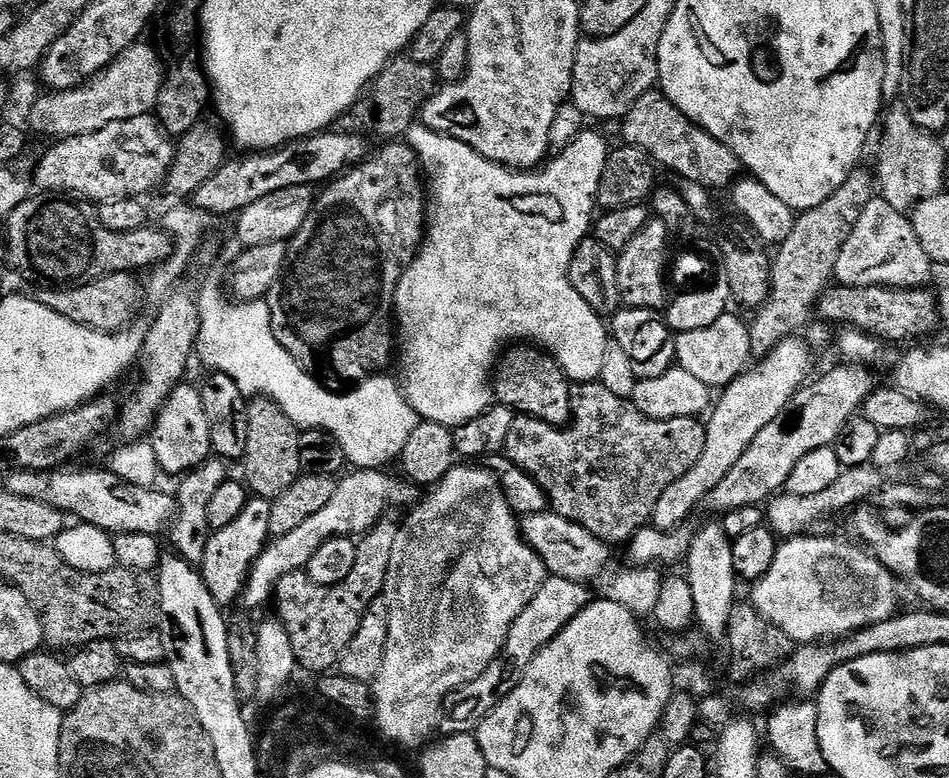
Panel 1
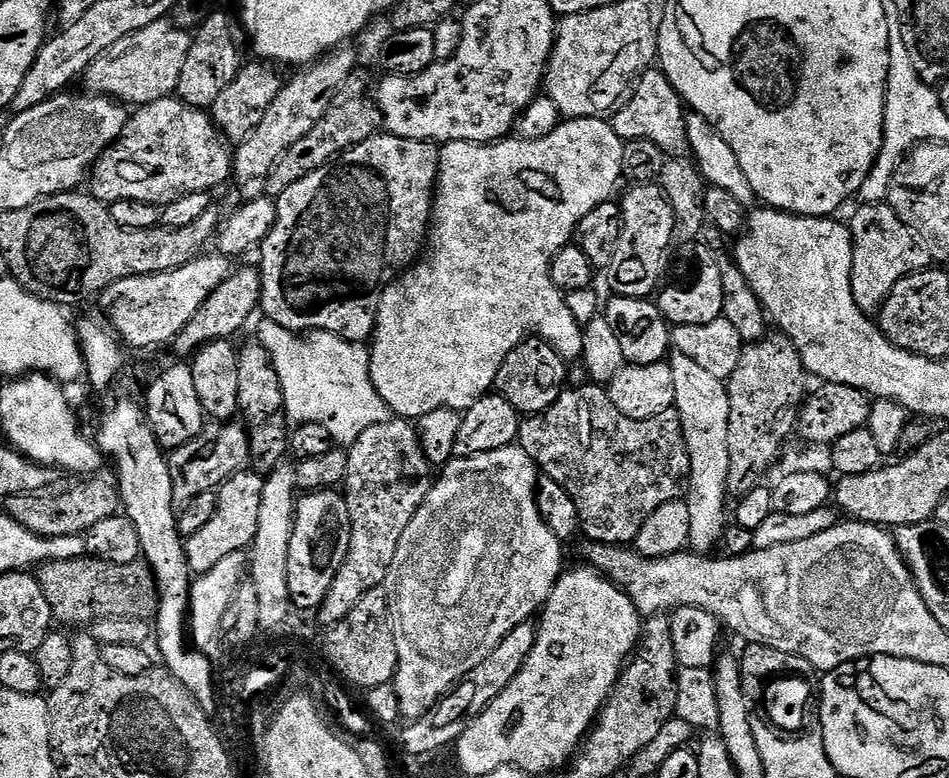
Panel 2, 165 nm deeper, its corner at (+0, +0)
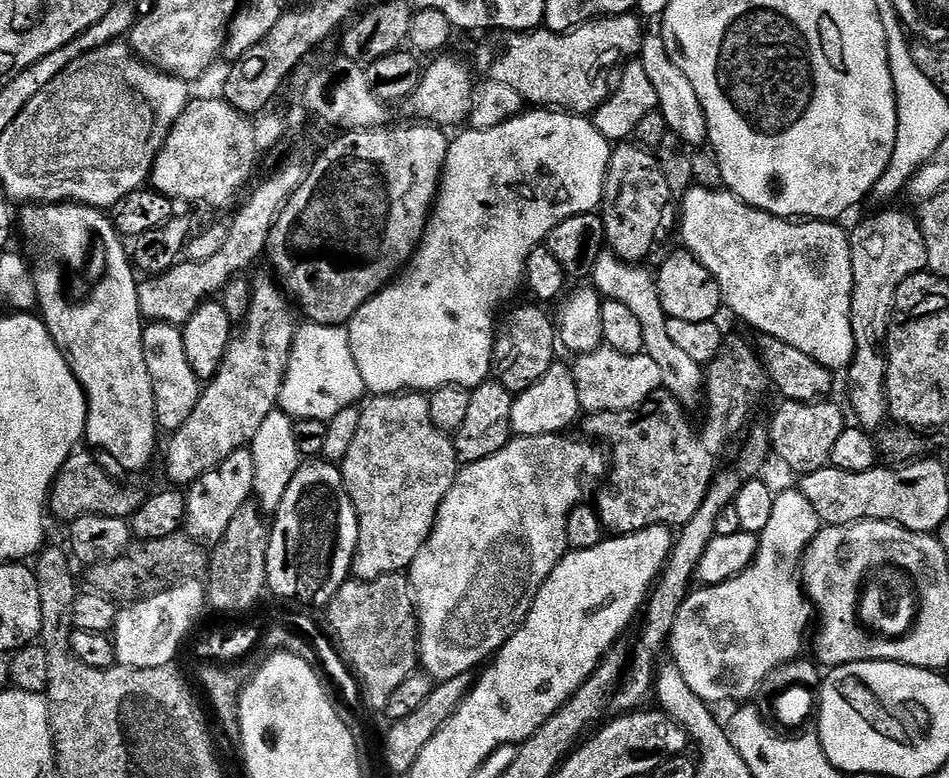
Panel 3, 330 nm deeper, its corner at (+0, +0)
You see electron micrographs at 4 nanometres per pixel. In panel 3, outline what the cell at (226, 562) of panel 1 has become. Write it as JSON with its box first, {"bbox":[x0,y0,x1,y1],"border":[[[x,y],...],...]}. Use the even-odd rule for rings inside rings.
{"bbox":[187,447,255,546],"border":[[[251,447],[240,448],[226,462],[222,462],[214,470],[202,474],[192,484],[187,485],[188,518],[187,535],[205,546],[215,546],[226,534],[226,526],[234,522],[234,514],[242,510],[242,506],[253,499],[255,490],[254,454]]]}

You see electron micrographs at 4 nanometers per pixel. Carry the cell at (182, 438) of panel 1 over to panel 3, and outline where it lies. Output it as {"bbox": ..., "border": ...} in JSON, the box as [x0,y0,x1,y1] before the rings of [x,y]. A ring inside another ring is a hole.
{"bbox":[144,323,202,433],"border":[[[149,323],[144,329],[144,353],[154,386],[157,425],[163,431],[165,428],[165,433],[174,433],[190,414],[194,414],[194,406],[198,406],[202,391],[202,382],[194,374],[190,358],[186,358],[183,331],[175,324]]]}

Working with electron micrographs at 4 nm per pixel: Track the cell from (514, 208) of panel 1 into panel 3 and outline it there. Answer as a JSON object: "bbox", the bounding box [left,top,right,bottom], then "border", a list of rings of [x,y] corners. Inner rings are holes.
{"bbox":[346,110,613,396],"border":[[[525,110],[490,130],[464,130],[457,140],[455,137],[448,146],[444,174],[440,177],[440,187],[416,255],[396,279],[387,288],[382,289],[377,296],[368,299],[346,325],[350,338],[350,350],[362,374],[365,389],[377,396],[390,396],[394,392],[431,394],[438,388],[453,386],[471,390],[489,379],[494,368],[494,337],[498,332],[498,328],[495,328],[496,311],[499,310],[500,303],[510,299],[519,288],[522,288],[526,280],[524,271],[530,254],[547,241],[550,230],[554,230],[558,222],[566,222],[566,218],[574,218],[578,214],[596,212],[601,207],[604,199],[604,183],[608,177],[608,163],[611,161],[613,149],[613,145],[597,130],[595,123],[587,115],[573,114],[563,110]]]}

